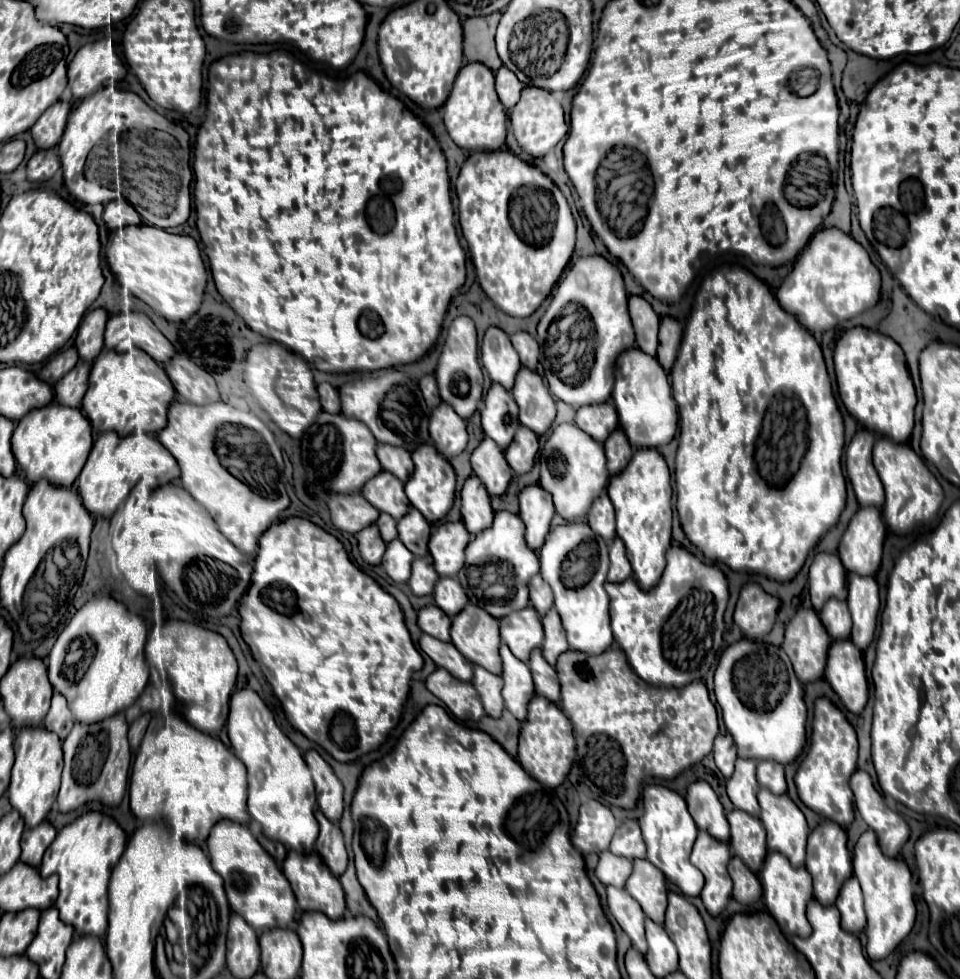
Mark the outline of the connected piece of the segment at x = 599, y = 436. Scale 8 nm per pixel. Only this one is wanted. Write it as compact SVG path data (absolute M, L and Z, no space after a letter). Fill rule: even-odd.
M603 403L599 407L581 407L577 411L575 425L585 431L595 441L603 443L611 431L617 429L617 411L611 403Z

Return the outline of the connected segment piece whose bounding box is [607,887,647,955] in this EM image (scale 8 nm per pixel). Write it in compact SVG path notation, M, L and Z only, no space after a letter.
M607 887L607 903L609 903L609 911L617 919L617 923L625 931L625 935L631 939L633 947L641 955L645 955L647 953L645 915L643 915L639 903L635 903L635 899L631 899L631 895L627 895L627 891L615 891L615 887Z

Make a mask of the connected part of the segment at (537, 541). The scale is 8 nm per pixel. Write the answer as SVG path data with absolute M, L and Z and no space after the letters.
M527 487L519 495L519 505L521 505L521 519L527 527L525 539L527 545L537 551L545 543L549 529L551 529L551 519L555 515L555 507L551 503L551 497L539 487Z

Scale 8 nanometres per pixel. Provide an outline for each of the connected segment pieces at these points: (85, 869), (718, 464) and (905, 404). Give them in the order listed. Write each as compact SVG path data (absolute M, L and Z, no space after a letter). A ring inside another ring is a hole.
M85 813L57 833L57 839L51 845L53 851L61 851L57 867L59 899L55 907L59 909L61 919L71 923L79 935L105 937L109 927L109 879L126 845L127 835L123 829L111 817L101 813Z
M735 269L733 273L727 275L715 273L711 279L703 281L699 293L695 295L693 309L695 311L687 321L683 343L679 347L679 359L675 361L675 367L671 371L673 397L679 405L679 417L681 417L675 485L677 485L677 513L681 517L683 533L691 541L691 545L695 545L707 559L725 563L733 571L751 571L755 575L763 575L779 583L791 581L801 571L819 539L839 523L839 517L847 503L845 477L841 469L841 457L845 447L843 417L833 397L831 379L823 361L821 347L817 345L813 335L807 335L807 331L803 331L803 327L799 327L799 323L795 323L795 319L791 319L791 315L787 315L787 311L779 307L769 287L751 273L743 273L743 269L739 271Z
M853 327L847 329L837 341L833 361L839 395L859 425L881 437L889 437L893 443L907 443L915 425L915 387L909 377L901 347L877 331Z

